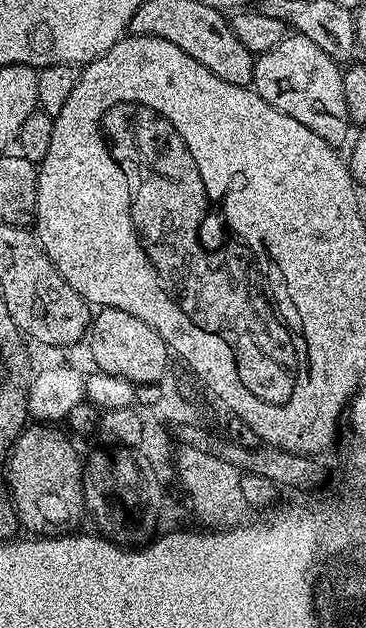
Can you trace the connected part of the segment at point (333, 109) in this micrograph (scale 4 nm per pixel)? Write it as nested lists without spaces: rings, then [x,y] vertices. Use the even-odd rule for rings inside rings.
[[[288,33],[277,48],[269,48],[269,52],[256,57],[253,89],[265,104],[273,104],[277,112],[293,116],[297,124],[305,124],[309,132],[317,132],[321,140],[332,144],[346,140],[349,119],[345,108],[343,70],[340,63],[303,34]]]

